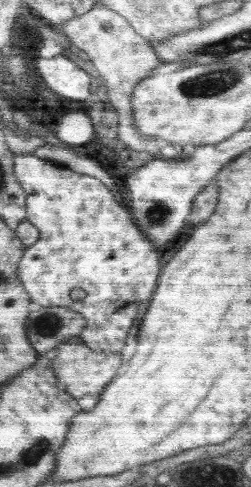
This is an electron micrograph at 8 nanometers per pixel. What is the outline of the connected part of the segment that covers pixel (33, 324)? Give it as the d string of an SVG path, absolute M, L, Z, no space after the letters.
M44 307L27 322L27 336L40 355L51 355L56 347L86 327L86 318L68 307Z

